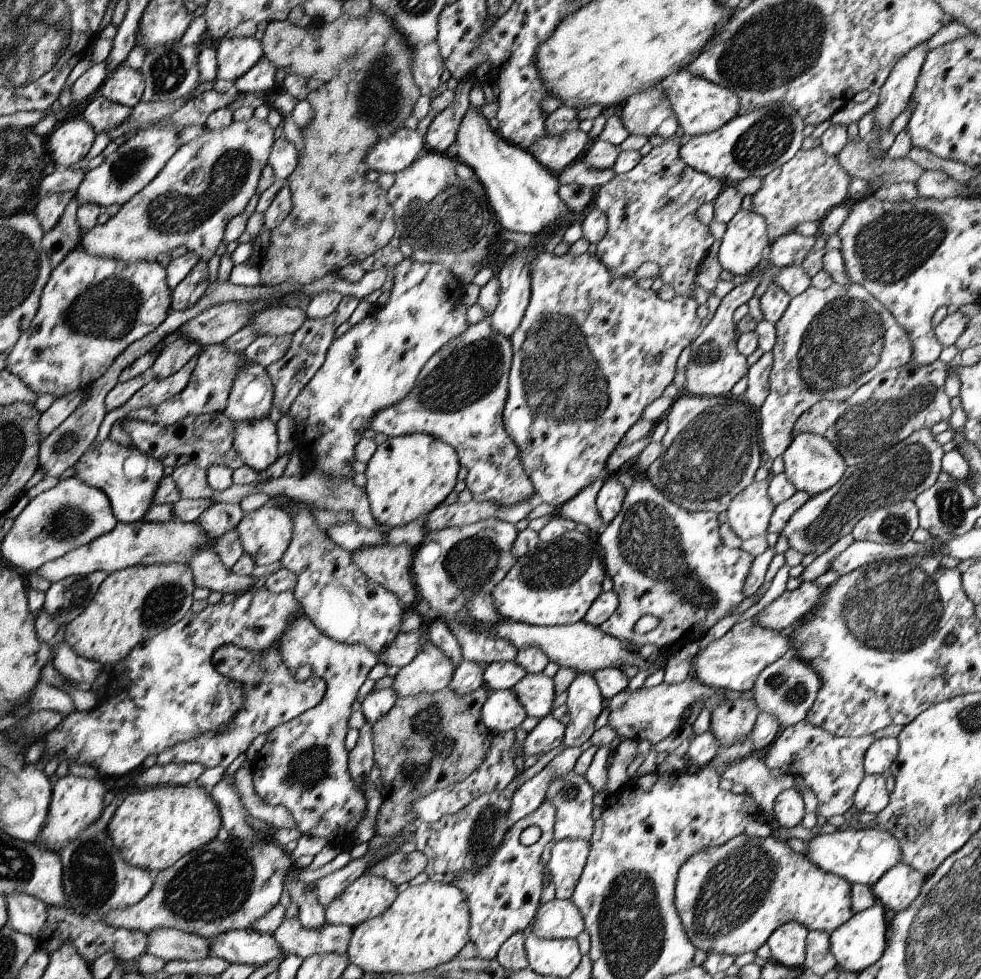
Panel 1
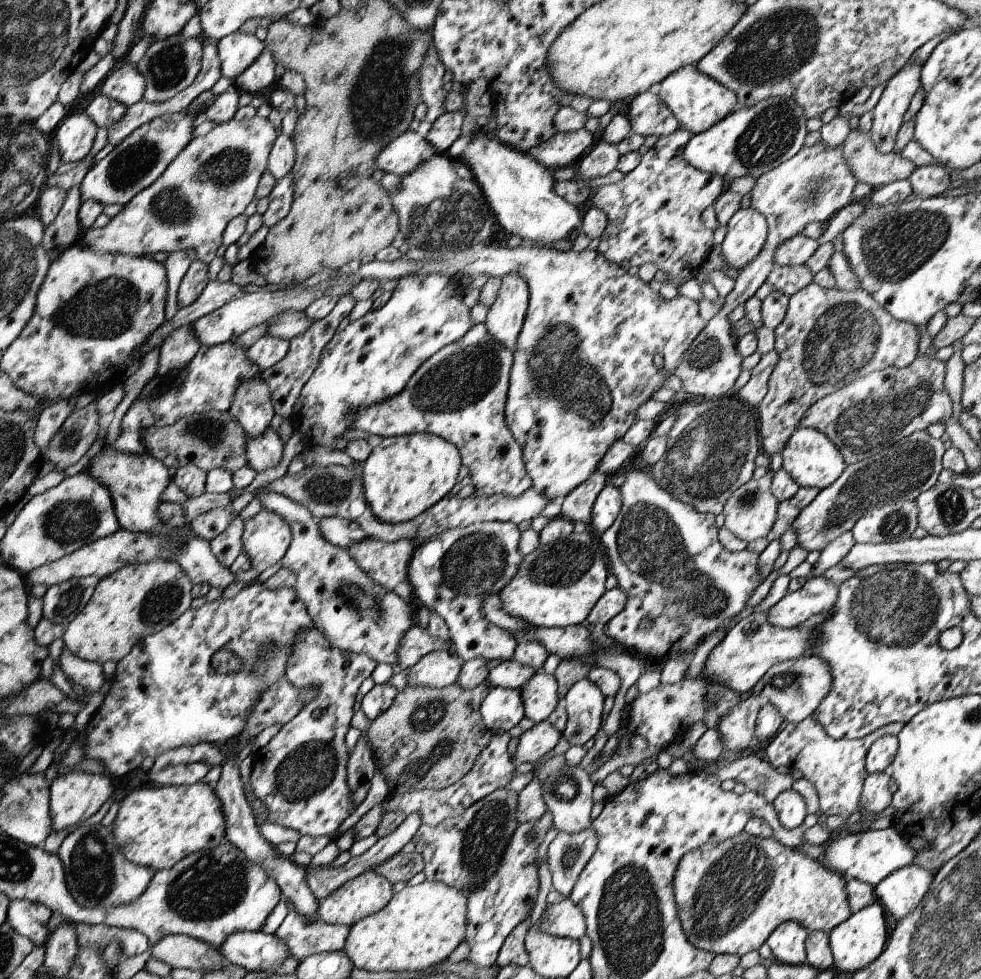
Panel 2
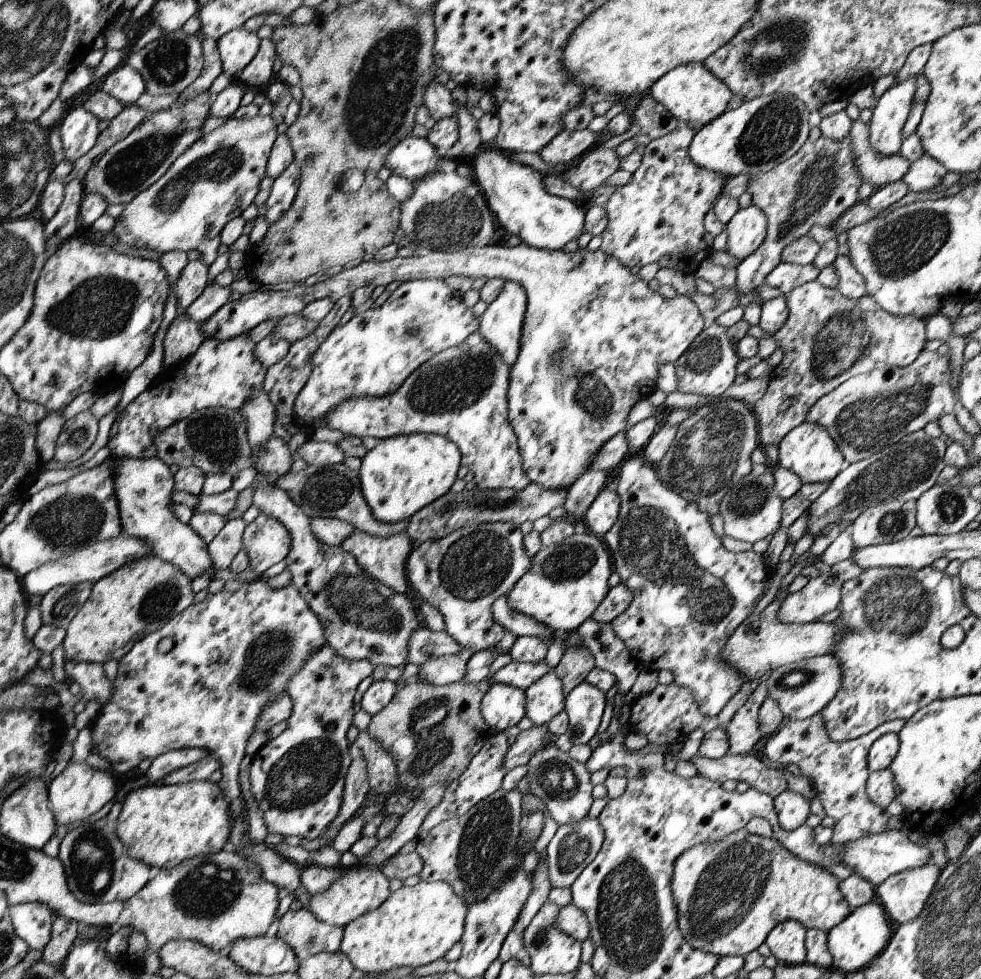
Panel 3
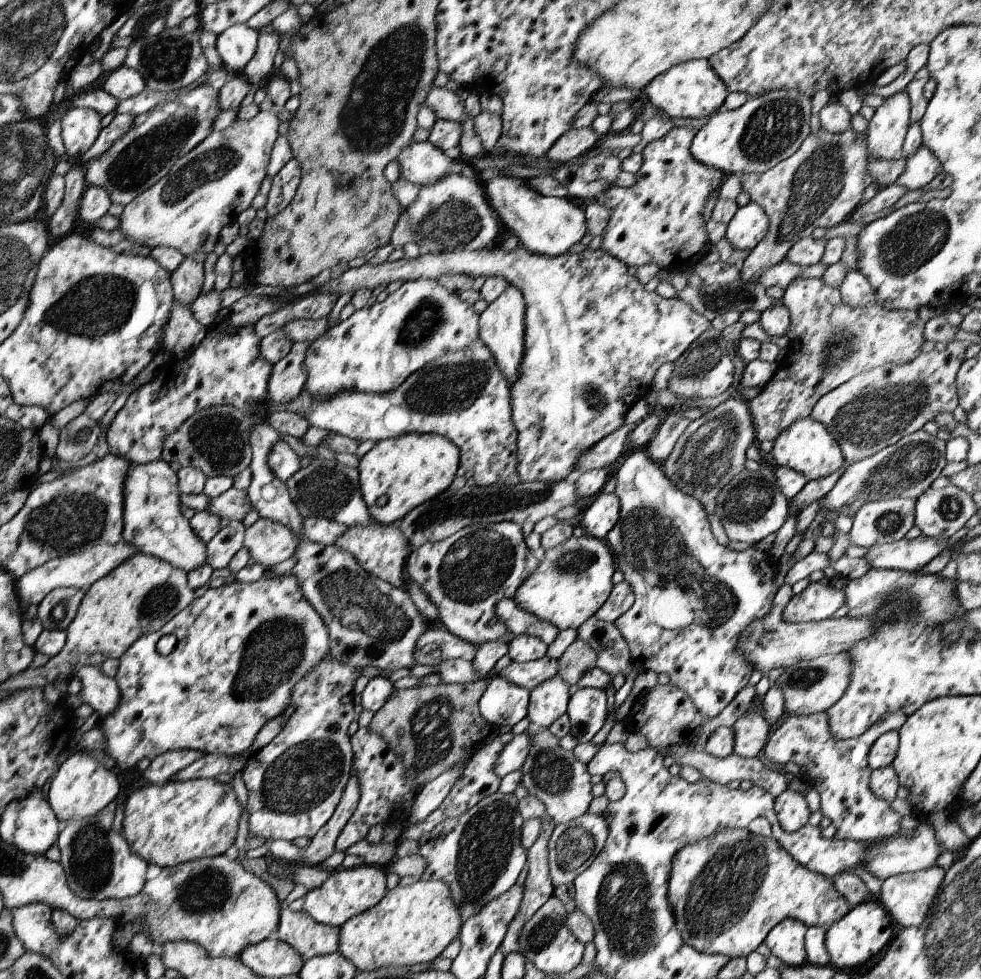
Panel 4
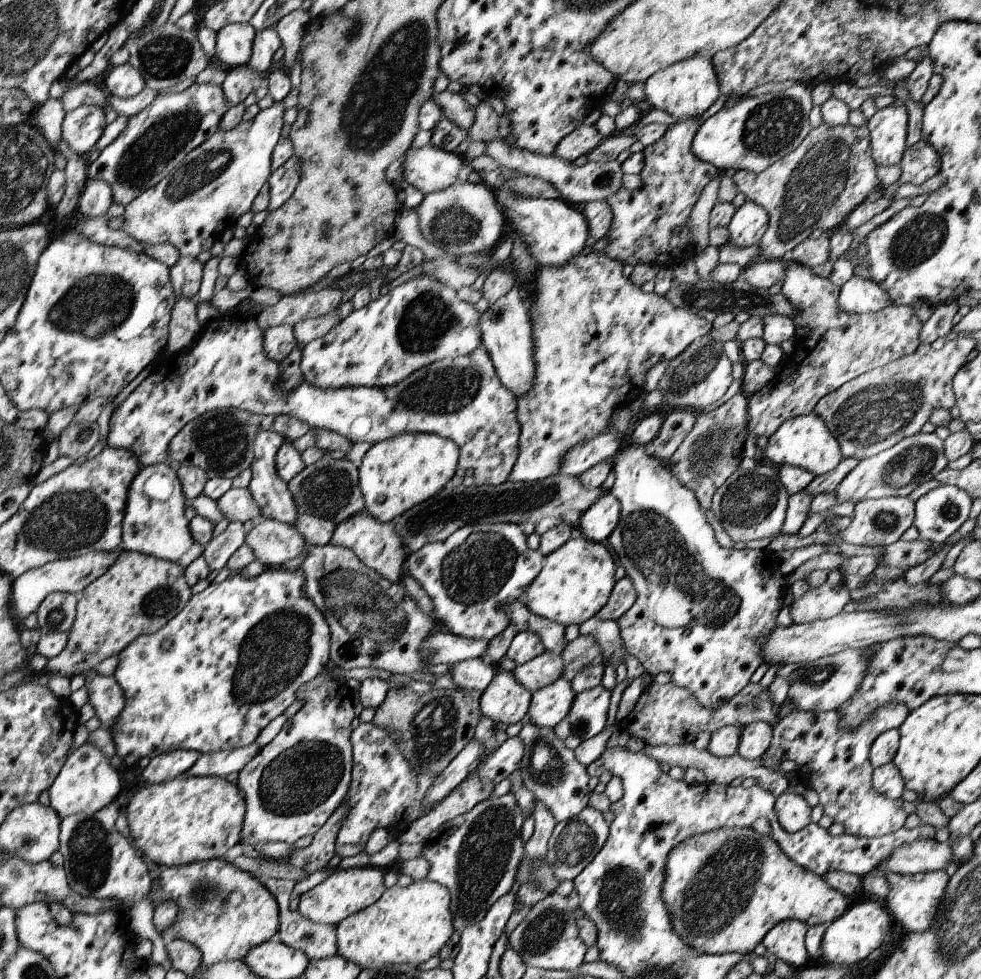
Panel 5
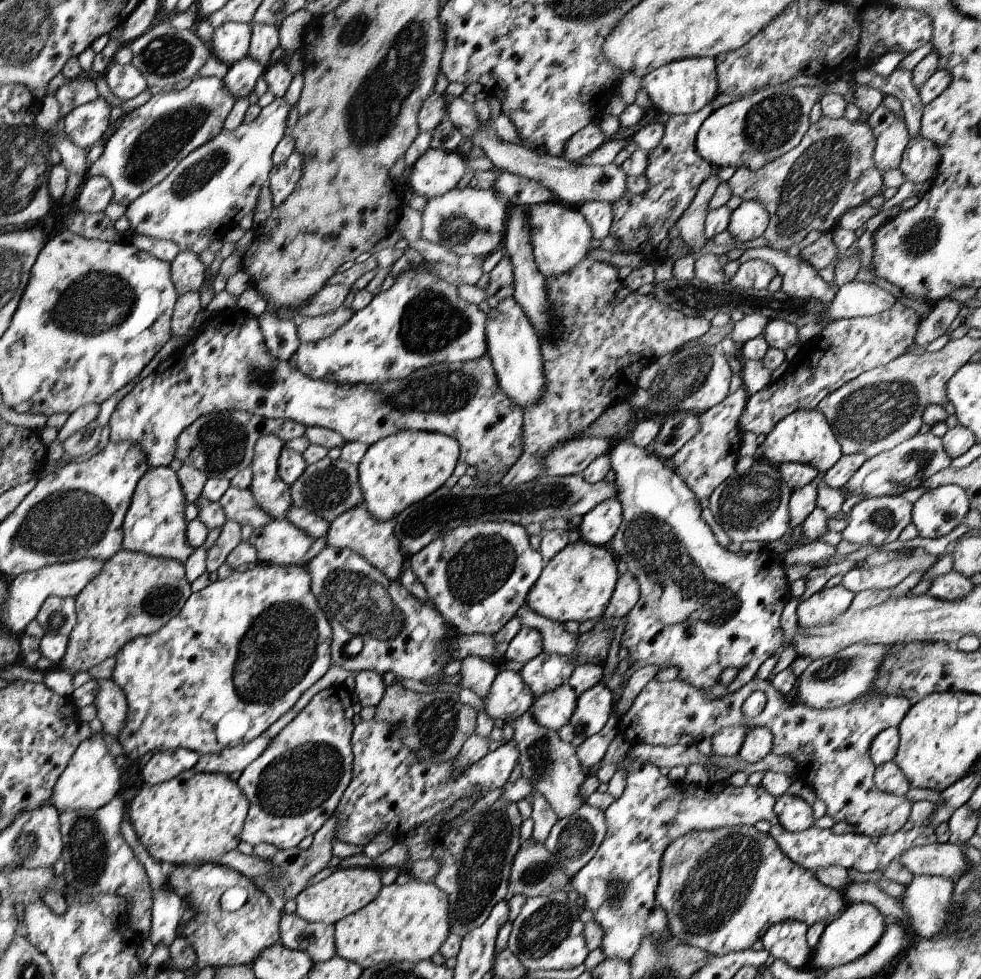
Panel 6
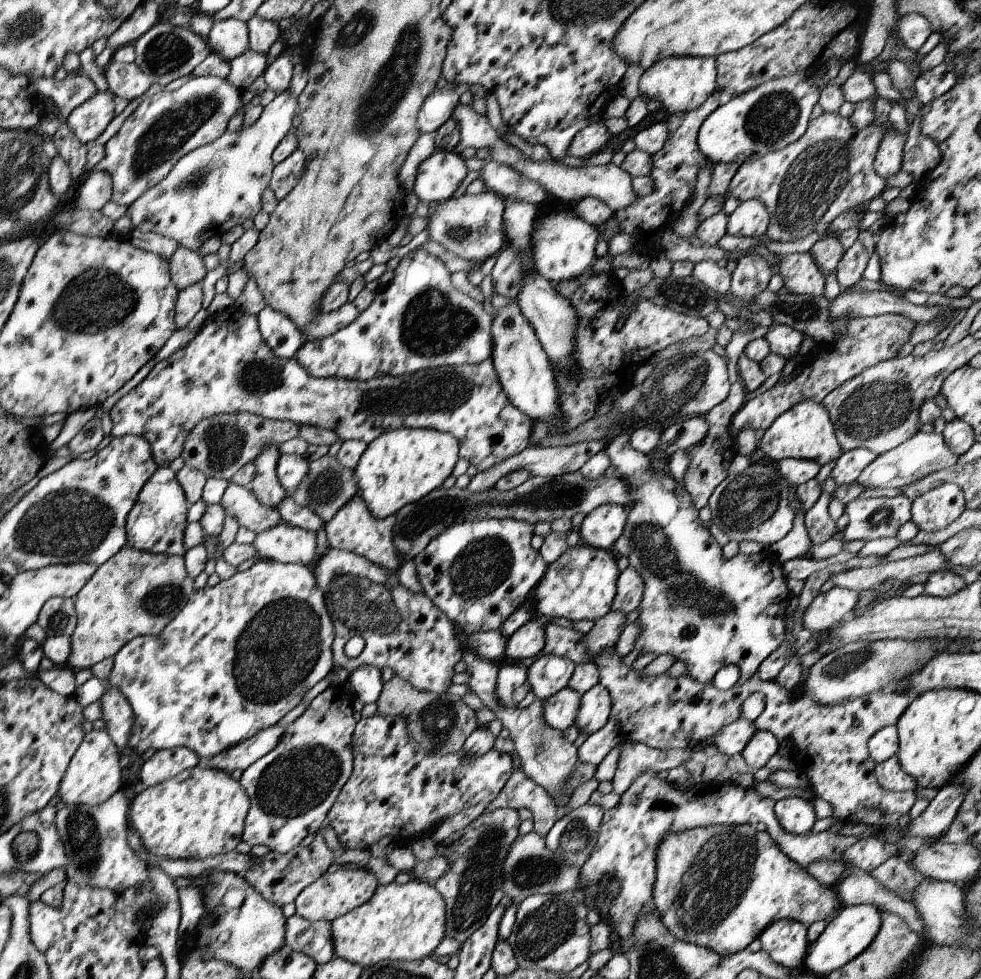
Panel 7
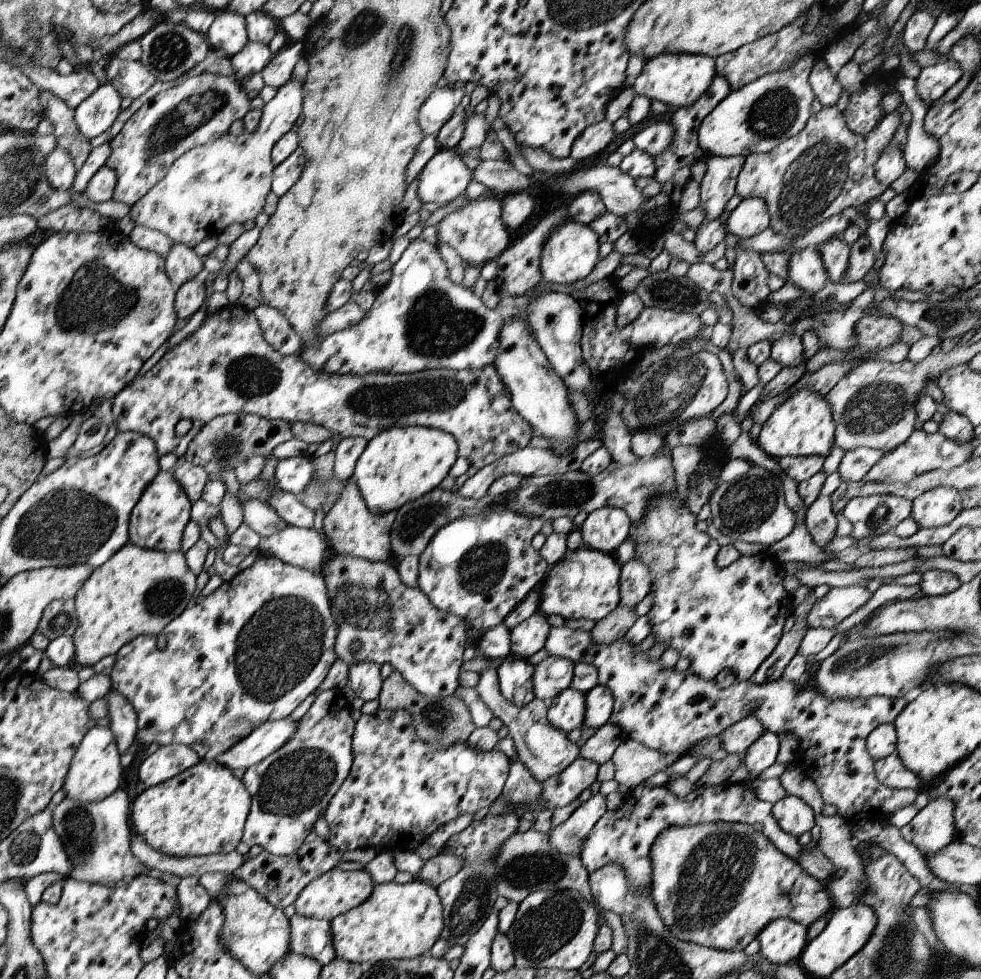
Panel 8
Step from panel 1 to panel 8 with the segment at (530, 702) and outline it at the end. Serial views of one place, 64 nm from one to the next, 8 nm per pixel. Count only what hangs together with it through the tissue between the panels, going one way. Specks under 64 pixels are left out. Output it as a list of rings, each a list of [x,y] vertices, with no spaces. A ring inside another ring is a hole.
[[[568,687],[550,700],[547,717],[554,728],[568,733],[574,728],[582,729],[584,711],[585,694]]]

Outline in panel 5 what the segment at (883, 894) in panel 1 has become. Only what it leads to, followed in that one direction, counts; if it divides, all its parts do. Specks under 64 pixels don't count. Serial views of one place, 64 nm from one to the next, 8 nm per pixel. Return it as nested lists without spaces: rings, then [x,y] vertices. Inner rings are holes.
[[[874,870],[872,874],[884,876],[888,880],[888,894],[885,896],[883,904],[890,912],[893,921],[900,922],[906,930],[914,932],[925,931],[934,920],[938,919],[941,900],[949,879],[946,871],[935,870],[906,875],[896,874],[896,872],[884,872],[884,870]]]

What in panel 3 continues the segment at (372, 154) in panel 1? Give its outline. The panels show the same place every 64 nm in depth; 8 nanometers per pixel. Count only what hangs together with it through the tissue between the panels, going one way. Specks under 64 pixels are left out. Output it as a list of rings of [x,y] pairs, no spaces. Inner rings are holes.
[[[410,132],[386,155],[384,166],[393,174],[413,181],[428,171],[440,169],[442,162],[440,153],[426,137],[413,136]]]

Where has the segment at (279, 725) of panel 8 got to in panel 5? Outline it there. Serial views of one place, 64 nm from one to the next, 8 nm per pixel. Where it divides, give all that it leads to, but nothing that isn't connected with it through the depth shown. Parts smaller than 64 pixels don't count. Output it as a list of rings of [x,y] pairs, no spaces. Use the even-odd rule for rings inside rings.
[[[254,741],[241,749],[201,753],[201,758],[185,773],[193,777],[226,777],[232,772],[240,772],[251,758],[261,749]]]

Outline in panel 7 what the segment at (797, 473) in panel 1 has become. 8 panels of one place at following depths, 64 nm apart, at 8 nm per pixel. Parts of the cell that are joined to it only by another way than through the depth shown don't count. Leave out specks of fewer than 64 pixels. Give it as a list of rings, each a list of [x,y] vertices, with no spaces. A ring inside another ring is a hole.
[[[809,399],[798,403],[775,418],[770,428],[765,430],[761,441],[758,442],[758,448],[772,465],[782,459],[804,459],[817,462],[821,468],[835,461],[843,453],[829,412],[820,403]]]

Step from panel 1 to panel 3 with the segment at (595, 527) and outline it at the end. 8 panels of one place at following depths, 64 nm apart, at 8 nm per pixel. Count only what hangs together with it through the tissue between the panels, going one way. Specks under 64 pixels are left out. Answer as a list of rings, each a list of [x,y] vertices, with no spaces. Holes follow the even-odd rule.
[[[588,469],[576,482],[568,489],[569,492],[562,506],[569,516],[576,516],[580,520],[584,518],[590,505],[602,489],[606,487],[608,473]]]

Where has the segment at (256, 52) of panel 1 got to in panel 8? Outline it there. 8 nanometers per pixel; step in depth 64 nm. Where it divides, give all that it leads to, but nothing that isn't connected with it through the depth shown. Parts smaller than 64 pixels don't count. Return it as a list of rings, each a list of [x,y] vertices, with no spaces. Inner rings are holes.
[[[226,10],[215,13],[214,22],[206,35],[212,49],[220,48],[222,52],[227,52],[229,58],[249,43],[245,18]]]

